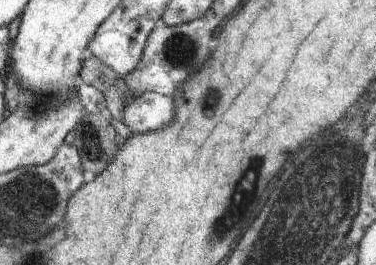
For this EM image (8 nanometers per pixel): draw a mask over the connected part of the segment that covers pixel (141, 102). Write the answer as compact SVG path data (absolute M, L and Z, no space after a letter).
M150 91L128 97L121 120L133 134L164 129L173 120L172 97Z

